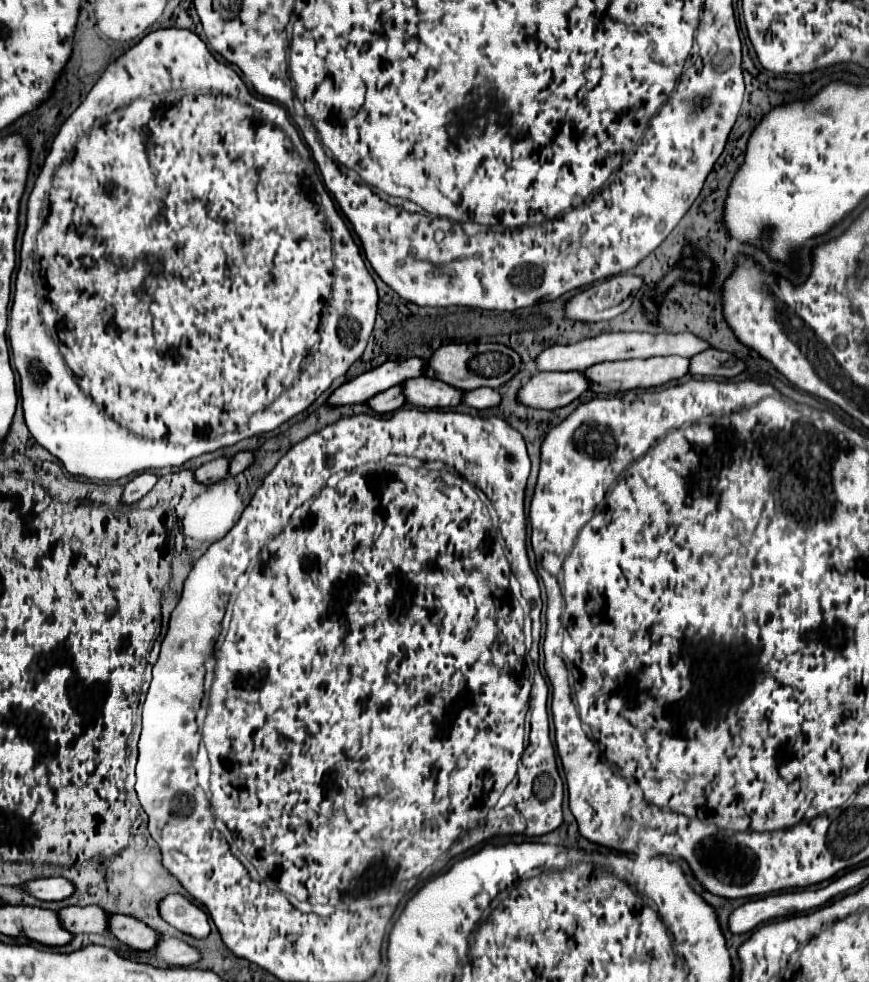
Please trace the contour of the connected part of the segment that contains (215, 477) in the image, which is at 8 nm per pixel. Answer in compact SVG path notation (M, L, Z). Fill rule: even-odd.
M220 457L220 459L214 459L210 463L204 463L202 467L198 467L194 471L194 479L196 481L202 481L204 485L210 485L210 483L216 483L220 479L224 479L228 475L228 459Z

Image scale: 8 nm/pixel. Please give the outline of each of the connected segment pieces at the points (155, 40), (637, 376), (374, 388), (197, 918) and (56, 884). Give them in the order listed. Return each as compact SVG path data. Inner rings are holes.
M170 27L170 29L158 29L158 31L152 31L152 33L148 33L148 35L146 35L146 37L142 37L142 39L140 39L140 41L138 41L138 43L136 43L136 45L134 45L134 47L130 47L130 49L128 49L128 51L126 51L126 53L124 53L124 55L120 55L120 57L118 57L118 59L116 59L116 61L114 61L114 63L110 63L110 65L108 65L108 67L106 67L106 71L104 71L104 73L102 73L102 77L100 77L100 79L98 79L98 81L96 81L96 85L94 85L94 87L92 87L92 89L90 89L90 93L88 93L88 95L86 95L86 99L84 99L84 101L82 101L82 103L80 103L80 107L78 107L78 109L76 109L76 111L74 111L74 113L72 113L72 115L70 115L70 117L68 117L68 119L66 119L66 121L64 121L64 125L62 125L62 127L60 127L60 131L58 131L58 135L56 135L56 139L54 139L54 143L52 143L52 149L50 149L50 153L48 153L48 157L46 157L46 159L45 159L45 162L44 162L44 165L43 165L43 167L42 167L42 169L41 169L41 172L40 172L40 174L39 174L39 176L38 176L38 178L37 178L37 180L36 180L36 182L35 182L35 185L34 185L34 188L33 188L33 191L32 191L32 193L31 193L31 195L30 195L30 197L29 197L29 200L28 200L28 221L26 221L26 231L24 231L24 237L22 237L22 251L20 251L20 267L18 267L18 275L16 275L16 285L14 285L14 287L16 287L16 293L14 293L14 305L12 305L12 313L10 313L10 329L8 329L8 335L10 335L10 347L12 347L12 353L14 353L14 369L16 369L16 371L18 371L18 375L20 375L20 387L22 387L22 389L20 389L20 397L22 397L22 407L24 407L24 419L26 419L26 425L28 425L28 429L30 429L30 433L32 433L32 435L34 435L34 439L36 439L36 441L38 441L38 443L40 443L40 445L42 445L42 447L44 447L44 449L48 449L48 451L50 451L50 453L52 453L52 455L54 455L54 457L56 457L56 459L58 459L58 461L60 461L60 463L62 463L62 465L64 465L64 467L66 467L66 471L68 471L68 473L70 473L70 475L82 475L82 477L88 477L88 479L98 479L98 481L104 481L104 479L112 479L112 481L116 481L116 479L120 479L120 477L126 477L126 475L130 475L130 473L136 473L136 471L148 471L148 469L160 469L160 467L168 467L168 465L172 465L172 467L180 467L180 465L182 465L182 463L184 463L184 461L188 461L188 459L192 459L192 457L198 457L198 455L202 455L202 453L210 453L210 451L216 451L216 449L220 449L220 447L226 447L226 445L234 445L234 443L238 443L238 441L242 441L242 439L248 439L248 437L254 437L254 435L260 435L260 433L266 433L266 431L274 431L274 429L276 429L276 427L280 427L280 425L282 425L282 423L286 423L286 421L288 421L288 419L292 419L292 417L294 417L294 415L298 415L298 413L302 413L302 411L304 411L304 409L306 409L306 407L310 407L310 405L312 405L312 403L314 403L314 401L316 401L316 399L318 399L318 397L320 397L320 395L322 395L322 393L324 393L324 391L326 391L326 389L328 389L328 387L330 387L330 385L332 385L332 381L334 381L334 379L336 379L336 377L342 377L342 375L344 375L344 373L346 373L346 371L348 371L348 369L350 369L350 365L352 365L352 363L354 363L354 361L358 361L358 359L360 359L360 357L362 357L362 353L364 353L364 349L366 349L366 343L368 343L368 337L370 337L370 333L372 333L372 329L374 329L374 321L376 321L376 311L378 311L378 293L376 293L376 283L374 283L374 279L372 279L372 275L370 275L370 273L368 273L368 269L366 269L366 265L364 265L364 261L362 261L362 255L360 255L360 247L358 247L358 245L356 245L356 241L354 241L354 237L352 237L352 233L350 233L350 229L348 229L348 227L346 227L346 223L344 223L344 219L343 219L343 217L342 217L342 215L341 215L341 214L340 214L340 213L339 213L339 212L338 212L338 210L337 210L337 209L336 209L336 207L335 207L335 206L334 206L334 203L332 203L332 199L330 199L330 195L328 195L328 191L326 191L326 187L324 187L324 183L322 183L322 181L318 181L318 183L314 183L314 181L312 181L312 179L310 179L310 177L308 177L308 175L306 175L306 163L312 163L312 159L311 159L311 155L310 155L310 150L309 150L309 149L308 149L308 147L307 147L307 146L306 146L306 144L305 144L305 143L304 143L304 141L303 141L303 139L302 139L302 137L301 137L301 135L300 135L300 133L299 133L299 131L298 131L298 129L297 129L297 128L296 128L296 127L295 127L295 125L294 125L294 124L293 124L293 123L292 123L292 122L291 122L291 120L290 120L290 117L289 117L289 115L288 115L288 113L287 113L287 111L286 111L286 109L285 109L285 108L284 108L284 107L283 107L283 106L281 106L281 105L278 105L278 103L272 103L272 101L266 101L266 99L260 99L260 97L254 97L254 95L252 95L252 93L250 93L250 91L248 91L248 87L246 87L246 83L244 83L244 81L242 81L242 77L240 77L240 75L238 75L238 73L236 73L236 71L234 71L234 69L232 69L232 67L228 67L228 65L224 65L224 63L220 63L220 61L216 61L216 59L214 59L214 55L212 55L212 53L210 53L210 51L208 51L208 47L206 47L206 43L204 43L204 41L202 41L202 39L200 39L200 37L198 37L198 35L196 35L196 33L194 33L194 31L188 31L188 29L178 29L178 27ZM64 163L66 163L66 165L70 165L70 167L74 167L74 185L72 185L72 187L70 187L70 189L66 189L66 191L68 191L68 197L62 197L62 205L66 205L66 207L44 207L44 205L50 205L50 193L56 193L56 191L60 191L60 189L58 189L58 187L52 187L52 189L50 189L50 177L54 177L54 175L56 175L56 185L60 185L60 175L62 175L62 177L64 177L64 175L68 175L68 173L64 173L64 171L62 171L62 173L60 173L60 169L58 169L58 165L60 165L60 167L66 167L66 165L64 165ZM336 273L340 273L340 283L338 283L338 285L336 285L336 289L332 289L332 285L334 285L334 279L336 279Z
M650 357L650 359L628 359L628 361L612 361L612 363L598 363L592 365L584 371L586 379L592 385L600 385L604 393L614 395L620 391L630 391L630 389L648 389L648 387L658 387L664 385L672 379L680 379L688 371L688 359L684 357Z
M414 357L402 363L392 363L386 361L380 367L374 367L358 377L354 377L352 381L340 385L326 401L326 405L330 407L342 407L342 405L358 405L358 403L366 403L370 397L374 397L376 393L382 393L394 385L400 385L404 379L410 377L418 377L424 373L424 365L426 361Z
M170 895L164 897L158 905L160 917L174 929L194 937L194 939L204 939L210 933L208 925L208 915L190 903L184 895Z
M64 877L26 881L20 885L20 889L40 901L60 901L60 899L66 899L74 893L74 885Z

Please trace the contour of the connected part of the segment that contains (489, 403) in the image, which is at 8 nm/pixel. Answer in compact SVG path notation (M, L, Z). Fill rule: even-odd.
M472 389L462 393L462 403L474 409L486 409L500 403L500 395L496 389Z

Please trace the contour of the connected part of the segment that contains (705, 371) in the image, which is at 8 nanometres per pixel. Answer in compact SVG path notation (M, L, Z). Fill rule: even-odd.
M706 349L706 353L698 353L698 357L690 357L690 375L734 377L744 369L746 365L738 361L732 353L724 353L718 349Z

